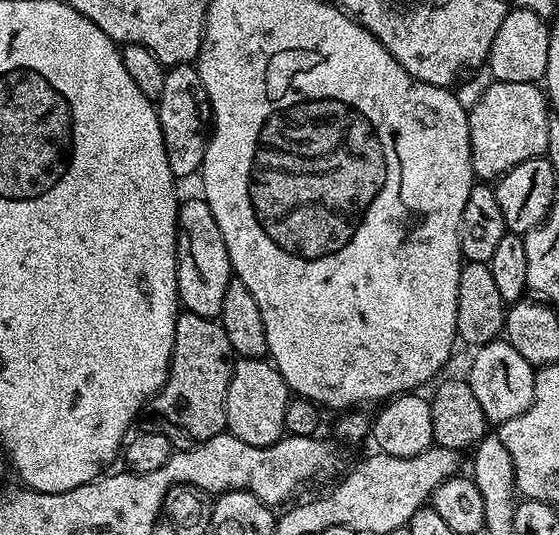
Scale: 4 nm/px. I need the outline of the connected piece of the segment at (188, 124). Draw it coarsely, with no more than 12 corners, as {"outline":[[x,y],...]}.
{"outline":[[195,64],[171,66],[156,114],[173,178],[199,174],[212,104]]}

